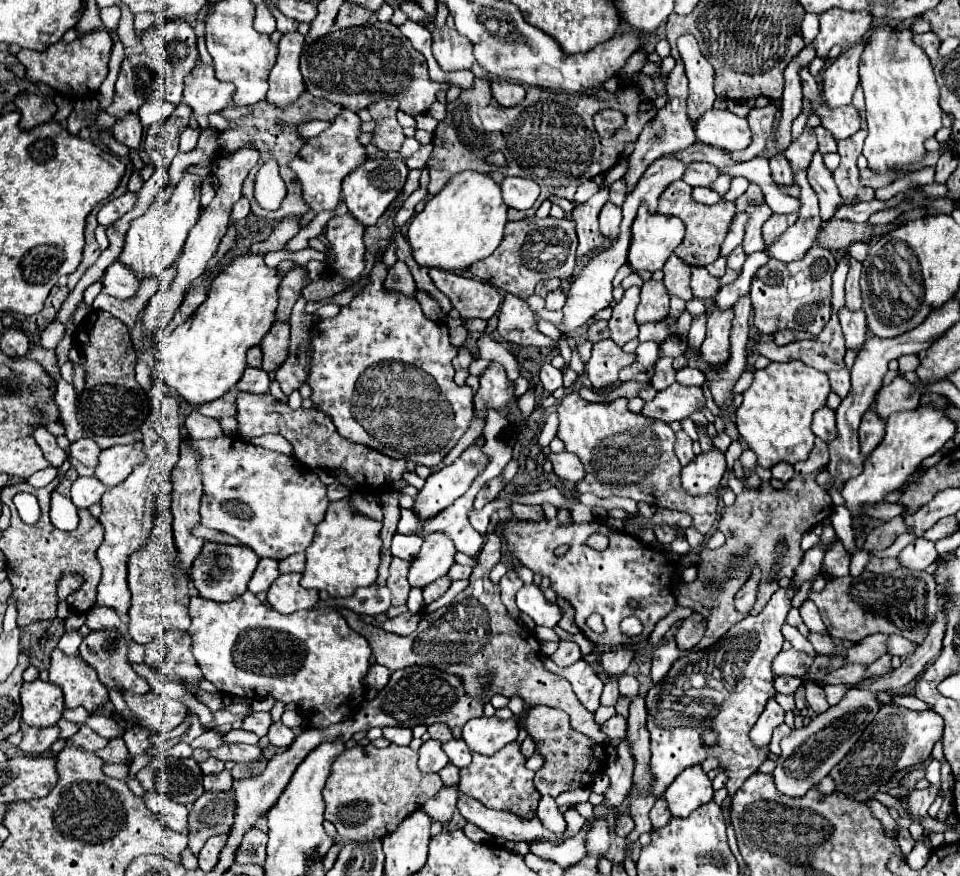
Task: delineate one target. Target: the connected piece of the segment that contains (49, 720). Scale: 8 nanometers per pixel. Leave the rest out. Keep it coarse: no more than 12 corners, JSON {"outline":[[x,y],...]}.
{"outline":[[24,682],[22,722],[54,726],[62,718],[62,690],[52,682]]}

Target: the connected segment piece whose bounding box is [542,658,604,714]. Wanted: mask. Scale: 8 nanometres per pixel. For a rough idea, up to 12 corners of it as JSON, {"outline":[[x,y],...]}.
{"outline":[[586,660],[570,668],[548,670],[570,680],[578,700],[592,714],[598,710],[604,682]]}

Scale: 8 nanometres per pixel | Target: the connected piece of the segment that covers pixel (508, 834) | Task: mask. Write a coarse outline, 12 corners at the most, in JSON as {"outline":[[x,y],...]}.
{"outline":[[460,792],[458,810],[490,836],[532,842],[550,834],[536,816],[490,810]]}

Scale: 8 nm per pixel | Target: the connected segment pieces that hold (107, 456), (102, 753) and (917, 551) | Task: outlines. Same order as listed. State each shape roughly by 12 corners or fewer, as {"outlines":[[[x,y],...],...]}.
{"outlines":[[[142,442],[102,450],[96,478],[114,488],[144,462]],[[122,737],[114,745],[98,750],[96,755],[107,763],[131,764]],[[918,538],[898,554],[902,566],[926,570],[936,560],[935,543]]]}

